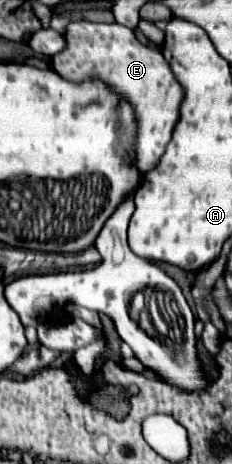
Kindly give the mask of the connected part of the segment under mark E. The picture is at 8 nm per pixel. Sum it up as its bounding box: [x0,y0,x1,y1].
[52,21,182,173]

